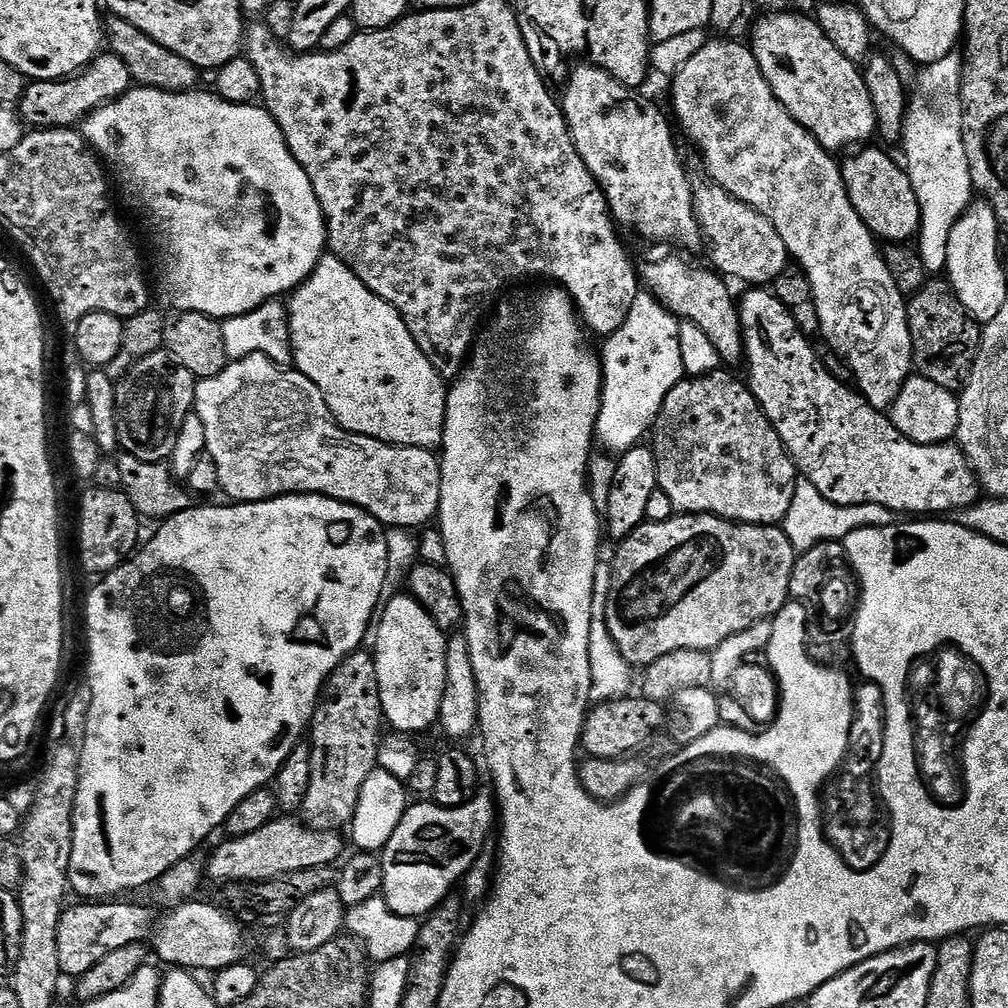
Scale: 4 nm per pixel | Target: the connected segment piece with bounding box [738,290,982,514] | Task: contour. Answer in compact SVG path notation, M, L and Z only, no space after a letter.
M748 290L743 297L738 300L740 310L740 321L742 322L742 330L740 335L744 337L744 355L746 357L746 365L748 364L748 376L746 375L746 383L752 390L752 397L760 404L761 410L766 414L766 418L774 426L774 430L778 430L778 438L782 438L782 442L786 446L786 450L790 454L790 458L796 464L797 473L803 479L809 480L814 486L814 490L818 490L818 494L822 494L822 498L826 498L830 502L834 502L838 506L858 506L859 504L877 504L883 508L889 508L897 514L911 514L915 508L925 508L929 514L955 514L961 508L968 508L971 504L976 503L982 496L982 484L978 479L978 473L968 461L968 455L964 453L964 449L959 443L949 442L946 444L919 444L910 438L906 438L892 424L891 419L881 409L875 408L868 404L867 398L860 395L855 387L849 386L845 381L838 379L832 375L827 368L824 367L824 361L812 349L810 341L804 337L802 329L796 325L794 317L788 313L788 308L776 296L771 296L768 290Z

